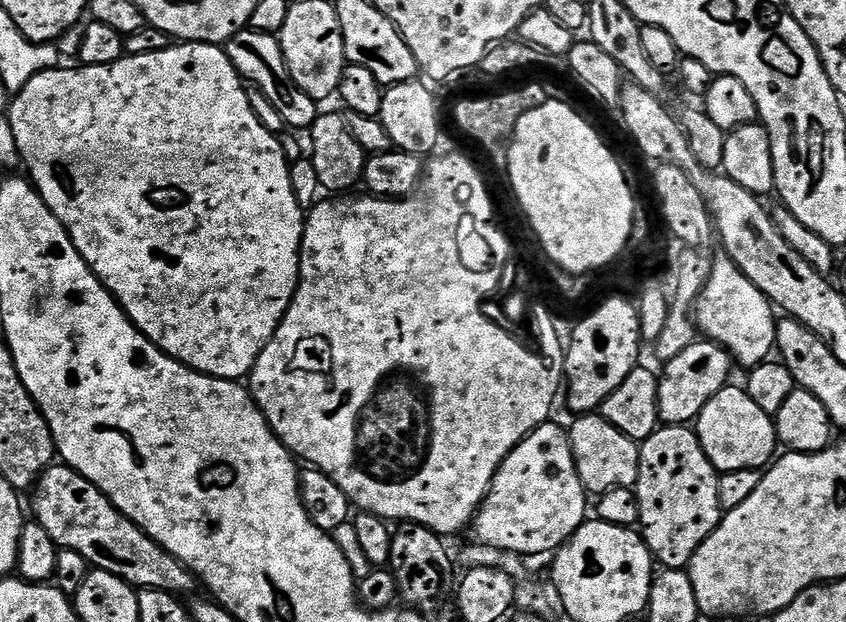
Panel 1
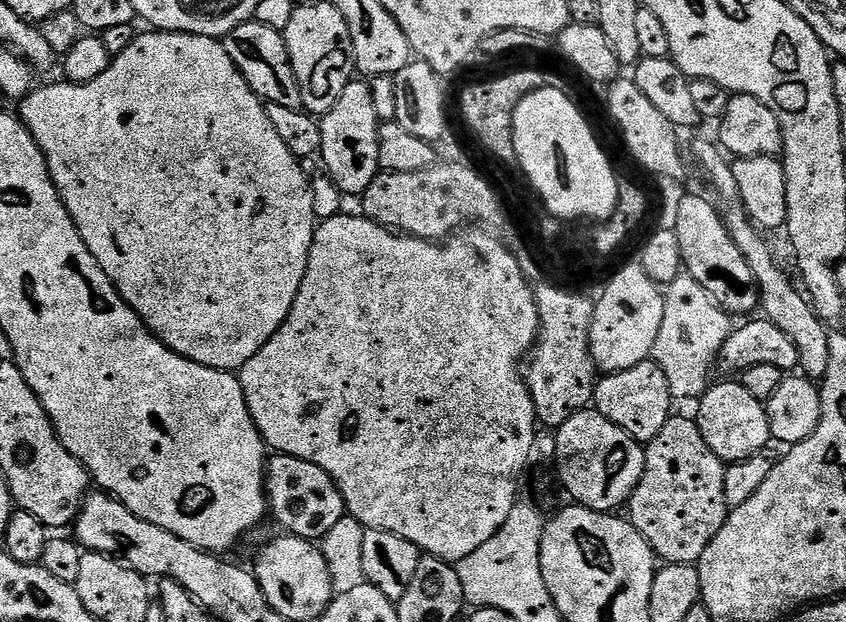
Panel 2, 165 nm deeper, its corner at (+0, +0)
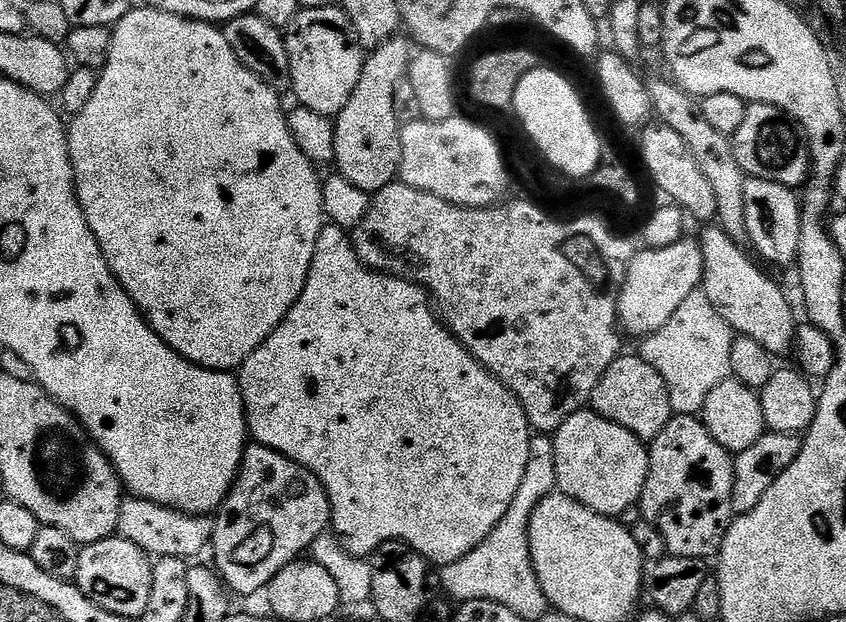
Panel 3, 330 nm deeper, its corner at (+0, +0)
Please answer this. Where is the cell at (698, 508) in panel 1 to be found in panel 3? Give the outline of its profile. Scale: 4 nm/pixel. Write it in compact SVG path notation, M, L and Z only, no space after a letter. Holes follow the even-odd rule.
M673 415L672 421L664 427L662 434L658 434L658 438L651 441L648 448L648 477L638 508L639 511L644 511L645 518L660 531L671 555L707 561L708 556L715 557L719 553L734 519L732 495L735 474L733 453L714 442L703 419L696 416Z

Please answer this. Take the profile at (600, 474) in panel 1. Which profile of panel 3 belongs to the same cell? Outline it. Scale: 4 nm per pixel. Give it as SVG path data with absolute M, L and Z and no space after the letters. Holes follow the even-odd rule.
M591 410L575 412L570 418L566 418L566 422L562 422L560 429L552 436L552 441L558 470L556 487L565 496L574 498L582 506L598 514L613 518L623 517L623 512L635 509L639 505L648 477L648 448L645 441L630 434L630 430L622 430L622 426L602 418Z

